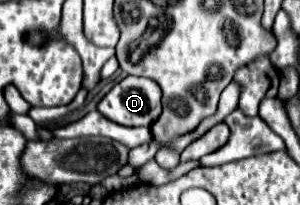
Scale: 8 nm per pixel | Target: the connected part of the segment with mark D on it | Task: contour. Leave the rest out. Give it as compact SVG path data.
M126 77L110 89L96 109L110 121L126 127L150 127L162 113L160 87L146 77Z

